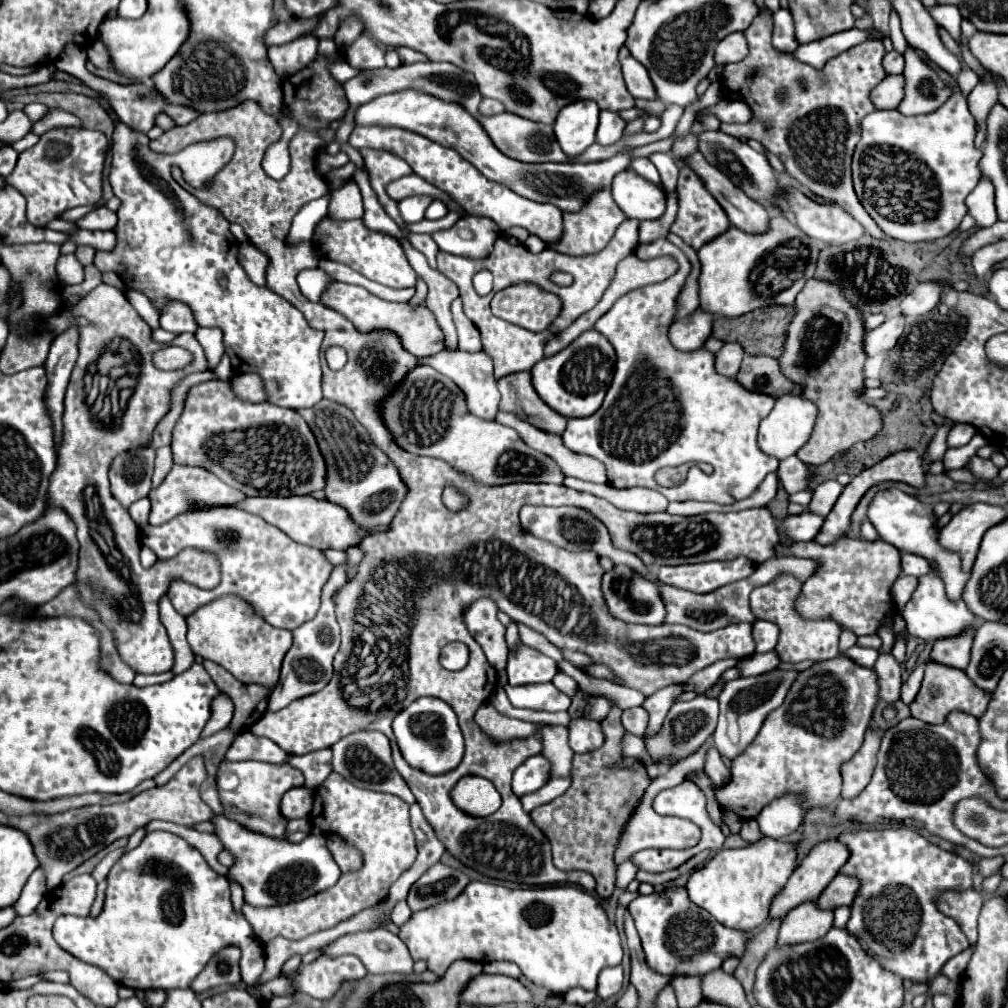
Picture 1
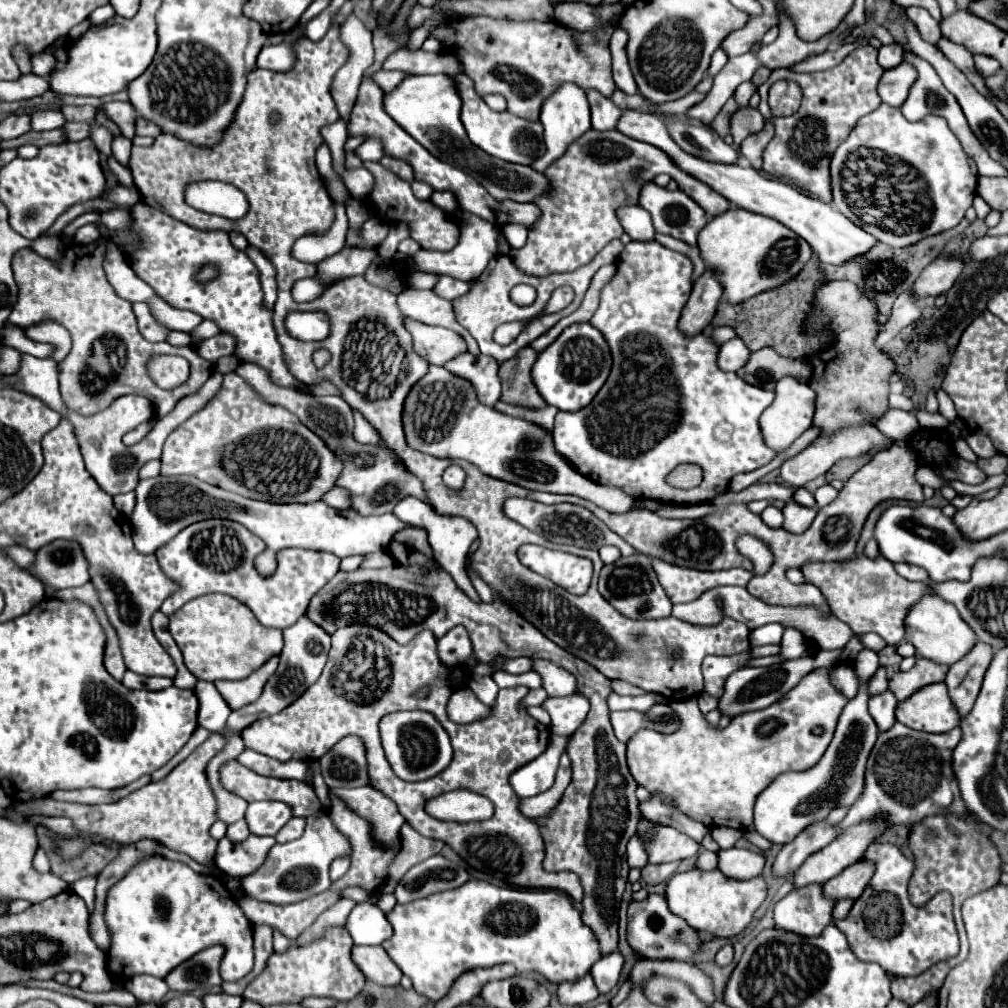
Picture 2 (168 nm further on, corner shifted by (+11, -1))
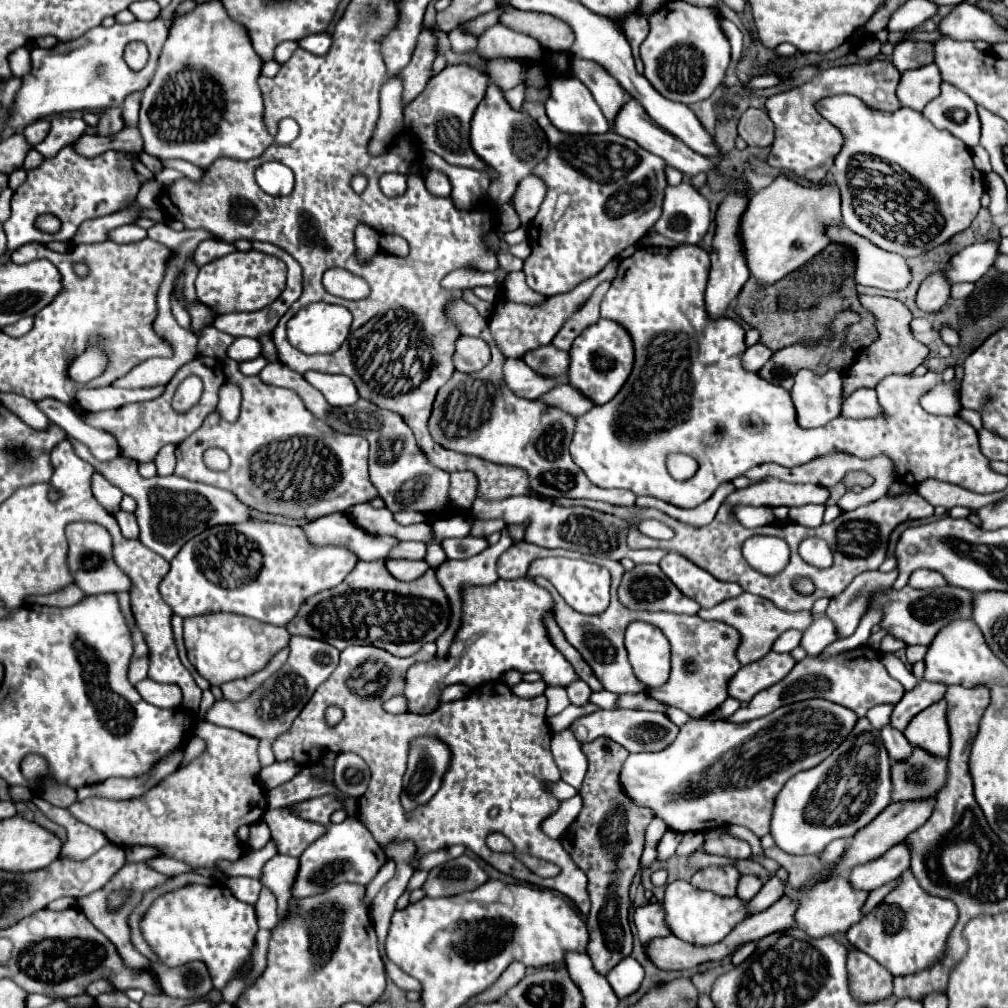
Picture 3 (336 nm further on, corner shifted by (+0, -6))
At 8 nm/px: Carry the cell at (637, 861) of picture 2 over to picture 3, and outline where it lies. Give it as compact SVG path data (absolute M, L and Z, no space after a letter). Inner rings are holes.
M667 830L665 836L661 838L659 846L657 846L657 858L659 858L659 860L667 860L667 858L671 858L671 856L675 854L675 848L679 846L681 838L683 838L681 834Z

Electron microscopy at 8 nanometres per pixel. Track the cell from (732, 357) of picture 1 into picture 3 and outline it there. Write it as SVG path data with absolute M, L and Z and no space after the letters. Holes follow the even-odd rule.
M759 342L759 344L755 344L755 346L751 346L751 348L745 350L745 354L743 354L743 366L745 366L747 370L751 370L751 372L759 372L759 368L761 368L771 356L773 356L773 350Z

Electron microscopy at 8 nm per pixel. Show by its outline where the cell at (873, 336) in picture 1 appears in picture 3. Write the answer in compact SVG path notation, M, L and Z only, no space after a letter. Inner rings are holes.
M939 270L929 274L917 292L917 306L925 312L939 312L949 302L951 282L949 278Z

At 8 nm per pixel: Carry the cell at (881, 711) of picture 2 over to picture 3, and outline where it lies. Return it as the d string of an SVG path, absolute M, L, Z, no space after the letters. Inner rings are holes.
M885 726L881 730L881 738L883 738L883 744L885 744L885 748L889 752L889 758L893 762L903 762L903 760L907 760L911 756L913 746L905 740L903 732L893 732L891 726Z

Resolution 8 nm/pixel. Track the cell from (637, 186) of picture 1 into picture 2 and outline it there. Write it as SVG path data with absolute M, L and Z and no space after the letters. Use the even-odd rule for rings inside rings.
M624 205L618 207L618 219L624 231L632 237L632 241L652 241L654 239L654 225L652 217L640 205Z

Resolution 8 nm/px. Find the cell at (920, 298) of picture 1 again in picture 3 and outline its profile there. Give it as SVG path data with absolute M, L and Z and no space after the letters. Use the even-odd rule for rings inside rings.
M983 240L965 250L961 250L953 260L949 260L945 274L953 284L957 282L977 282L999 256L997 240Z

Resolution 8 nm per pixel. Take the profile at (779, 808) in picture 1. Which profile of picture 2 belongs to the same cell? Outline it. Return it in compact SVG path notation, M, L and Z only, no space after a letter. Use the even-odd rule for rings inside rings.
M862 649L858 653L854 661L854 671L860 681L858 695L844 707L838 721L838 729L826 755L822 757L822 763L804 773L782 773L766 791L762 791L762 795L758 795L754 807L754 829L768 841L790 843L798 835L798 831L802 831L818 819L826 819L832 807L852 805L854 799L858 799L858 795L862 793L866 759L878 737L878 725L868 713L868 683L870 677L876 673L878 665L880 663L876 651Z

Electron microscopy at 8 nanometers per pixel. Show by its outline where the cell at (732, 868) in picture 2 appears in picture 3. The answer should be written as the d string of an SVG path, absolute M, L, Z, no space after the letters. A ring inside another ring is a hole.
M741 876L741 880L739 880L739 886L737 886L737 896L743 900L743 902L747 902L747 900L751 900L759 890L761 890L761 880L757 880L757 878L753 878L753 876Z

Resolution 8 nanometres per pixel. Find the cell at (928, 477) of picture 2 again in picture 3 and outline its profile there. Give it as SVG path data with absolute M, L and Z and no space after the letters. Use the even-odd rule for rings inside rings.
M925 480L923 484L917 486L917 492L931 504L931 506L943 506L945 510L951 510L955 506L965 506L973 512L977 512L979 508L997 502L1002 499L1003 492L995 492L991 494L975 494L969 492L961 486L953 486L947 482L939 482L939 480Z

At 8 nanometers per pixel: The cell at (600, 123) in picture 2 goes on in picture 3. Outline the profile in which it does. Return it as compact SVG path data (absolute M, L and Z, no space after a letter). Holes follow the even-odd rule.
M571 60L571 68L569 72L579 78L593 94L595 102L599 104L603 116L609 120L609 124L613 122L615 112L621 108L621 104L625 102L625 90L619 86L619 82L597 62L593 60Z

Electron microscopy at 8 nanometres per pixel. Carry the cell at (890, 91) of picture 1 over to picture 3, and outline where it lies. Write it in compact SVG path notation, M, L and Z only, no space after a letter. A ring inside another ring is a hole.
M927 64L925 68L903 72L897 86L897 98L907 108L923 110L933 98L939 96L941 82L943 80L939 76L937 64Z

